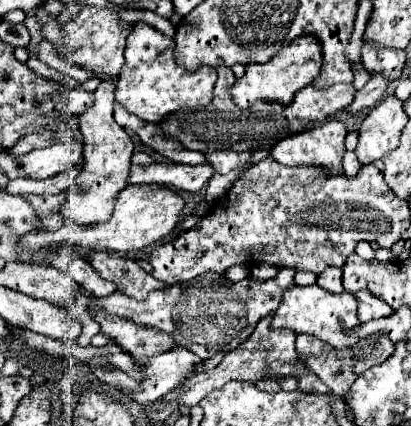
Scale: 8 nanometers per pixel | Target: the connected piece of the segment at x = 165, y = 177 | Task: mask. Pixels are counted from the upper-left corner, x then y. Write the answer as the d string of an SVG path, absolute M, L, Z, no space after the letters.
M153 163L147 167L131 165L131 179L129 185L137 183L159 183L159 185L173 185L181 191L201 191L205 183L213 177L213 167L207 163L201 165L181 165L181 163Z

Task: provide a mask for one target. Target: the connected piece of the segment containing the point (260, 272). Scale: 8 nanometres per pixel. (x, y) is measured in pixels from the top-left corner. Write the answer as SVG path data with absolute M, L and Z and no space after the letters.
M255 263L251 267L251 277L255 279L269 279L269 277L275 277L279 273L279 267L277 265L271 265L271 263Z

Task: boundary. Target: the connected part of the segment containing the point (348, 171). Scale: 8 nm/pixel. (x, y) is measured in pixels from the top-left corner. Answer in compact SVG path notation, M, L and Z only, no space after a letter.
M347 151L347 153L345 153L343 169L345 169L345 175L347 175L347 177L355 177L355 175L359 173L361 163L355 159L355 153L353 153L353 151Z

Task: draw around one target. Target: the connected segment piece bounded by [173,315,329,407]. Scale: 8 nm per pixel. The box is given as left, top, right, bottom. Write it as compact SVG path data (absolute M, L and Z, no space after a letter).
M269 315L269 317L263 317L257 323L255 331L251 333L251 339L241 343L235 351L227 353L215 369L211 369L207 373L191 375L191 379L185 383L187 389L175 391L173 399L177 397L179 405L189 405L191 407L191 405L197 405L213 389L223 387L227 381L243 380L257 383L257 381L263 381L263 379L281 381L283 377L299 379L299 389L303 392L325 394L329 391L327 385L316 375L309 372L303 363L297 361L295 333L293 331L275 331L275 329L271 329L271 315Z

